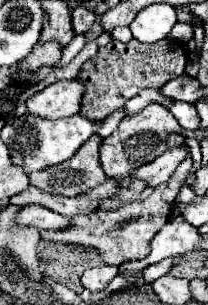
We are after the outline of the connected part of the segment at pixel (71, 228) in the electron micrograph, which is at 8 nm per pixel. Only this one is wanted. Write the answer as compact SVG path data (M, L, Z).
M188 152L188 156L184 158L184 162L178 164L170 180L152 188L152 194L146 200L128 202L114 210L96 208L86 216L82 214L70 216L66 228L44 230L40 238L46 242L62 242L62 244L76 244L82 248L92 248L98 252L104 264L118 266L122 260L144 260L148 256L148 238L154 238L156 232L166 224L166 220L170 220L172 210L176 206L176 196L180 188L186 184L186 176L190 174L190 170L192 170L192 154Z

